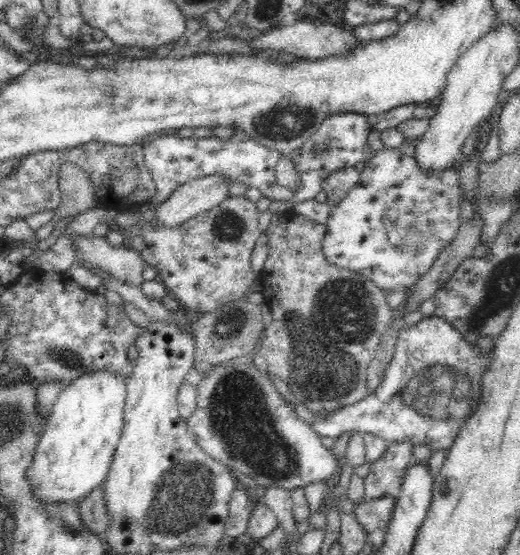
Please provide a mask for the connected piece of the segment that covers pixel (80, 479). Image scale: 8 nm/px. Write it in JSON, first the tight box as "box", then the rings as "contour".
{"box":[27,370,125,504],"contour":[[[109,370],[80,375],[59,392],[51,406],[41,437],[35,445],[33,463],[27,469],[27,478],[31,482],[33,494],[41,504],[77,504],[82,502],[92,489],[104,483],[121,437],[125,401],[125,378],[117,377],[117,374]]]}

